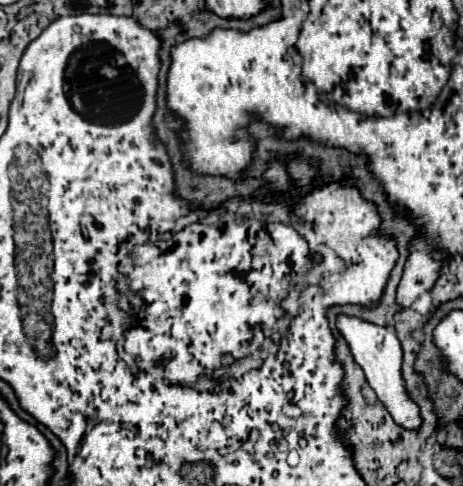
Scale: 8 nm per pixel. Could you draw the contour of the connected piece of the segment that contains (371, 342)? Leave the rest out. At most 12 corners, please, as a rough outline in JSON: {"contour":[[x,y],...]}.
{"contour":[[340,316],[336,326],[370,388],[404,430],[420,408],[402,378],[402,348],[388,328]]}

